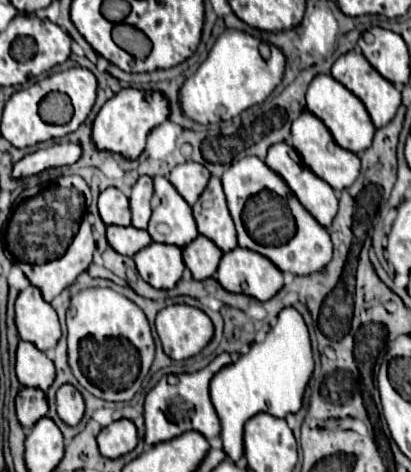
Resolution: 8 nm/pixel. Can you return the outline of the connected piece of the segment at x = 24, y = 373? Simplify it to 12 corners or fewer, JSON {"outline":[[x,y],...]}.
{"outline":[[20,340],[16,376],[22,386],[48,390],[54,364]]}

